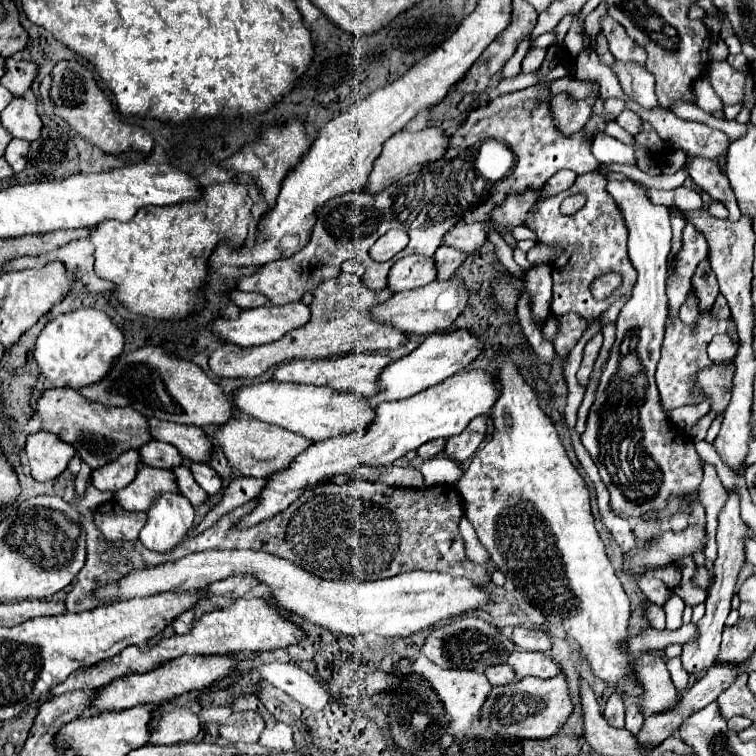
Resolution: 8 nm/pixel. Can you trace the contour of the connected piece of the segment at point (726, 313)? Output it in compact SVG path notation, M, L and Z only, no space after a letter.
M719 294L713 308L711 308L711 314L717 318L717 320L723 320L723 318L729 318L731 312L727 300L723 300L723 296Z

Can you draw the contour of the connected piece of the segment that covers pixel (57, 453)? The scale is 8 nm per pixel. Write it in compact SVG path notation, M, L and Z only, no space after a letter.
M41 430L31 434L25 442L25 456L31 466L31 476L37 482L47 482L59 476L67 468L67 462L73 458L73 454L75 448L63 444L63 440L51 432Z

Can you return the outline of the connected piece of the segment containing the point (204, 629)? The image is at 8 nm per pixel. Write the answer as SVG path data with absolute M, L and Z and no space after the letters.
M237 598L229 608L215 610L209 614L203 614L201 618L193 620L191 632L187 634L173 634L169 638L159 640L155 646L141 648L141 646L127 646L119 656L113 656L111 660L103 660L87 670L73 672L67 676L65 682L55 686L51 690L51 696L61 696L65 692L75 692L75 690L97 690L101 686L107 686L111 680L125 676L127 672L145 672L149 668L155 668L163 664L165 660L179 658L185 654L203 654L203 656L213 656L213 654L235 654L235 652L261 652L261 650L275 650L275 648L285 648L295 644L297 640L303 638L303 632L279 616L275 608L265 604L261 598Z

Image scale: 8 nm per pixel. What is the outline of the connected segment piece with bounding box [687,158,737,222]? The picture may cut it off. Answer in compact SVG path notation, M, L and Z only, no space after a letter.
M687 158L689 164L689 174L693 182L707 192L711 198L721 202L729 210L729 220L737 220L737 200L735 194L729 186L729 180L725 174L721 174L719 166L715 160L707 158Z

